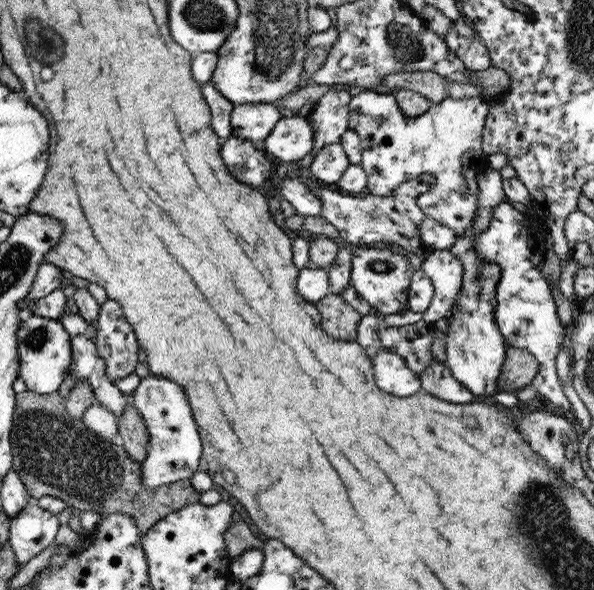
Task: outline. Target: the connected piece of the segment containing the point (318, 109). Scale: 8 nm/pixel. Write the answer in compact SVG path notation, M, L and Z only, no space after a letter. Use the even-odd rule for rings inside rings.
M331 90L316 101L307 116L315 133L315 143L307 156L295 162L297 169L309 167L321 148L340 141L343 133L349 129L351 98L349 92L345 90Z

